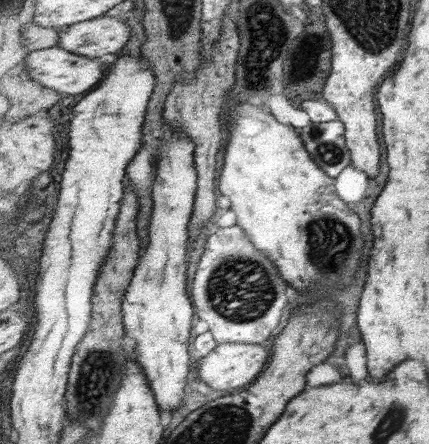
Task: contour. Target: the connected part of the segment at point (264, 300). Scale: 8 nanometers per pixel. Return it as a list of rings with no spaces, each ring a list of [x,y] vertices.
[[[235,225],[209,236],[191,293],[197,315],[208,323],[217,343],[259,344],[275,336],[284,324],[287,287],[275,263],[257,251],[249,235]]]

